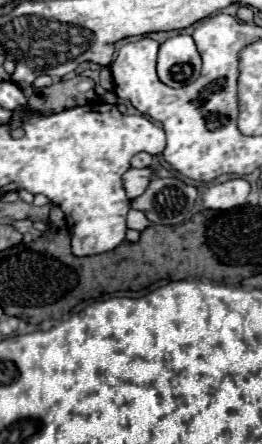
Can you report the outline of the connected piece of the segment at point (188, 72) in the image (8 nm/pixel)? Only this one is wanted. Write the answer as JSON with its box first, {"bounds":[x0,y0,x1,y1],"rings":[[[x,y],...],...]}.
{"bounds":[158,34,200,88],"rings":[[[178,34],[168,38],[158,52],[158,78],[172,88],[192,84],[200,76],[200,54],[192,36]]]}

